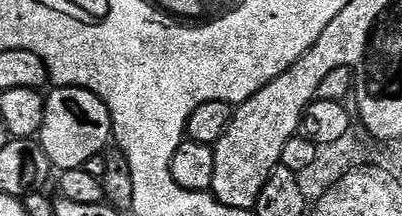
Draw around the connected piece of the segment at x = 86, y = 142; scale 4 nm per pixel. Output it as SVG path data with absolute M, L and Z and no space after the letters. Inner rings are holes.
M55 87L52 95L46 96L47 104L45 105L45 121L41 121L41 129L38 133L39 144L45 149L49 157L52 168L56 172L86 167L89 157L97 157L108 150L107 142L112 142L111 118L109 109L101 97L94 95L89 89L80 87Z

